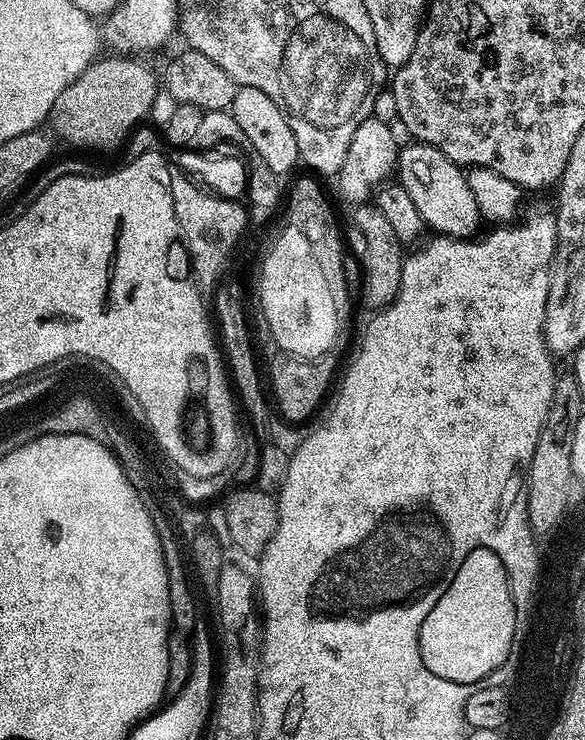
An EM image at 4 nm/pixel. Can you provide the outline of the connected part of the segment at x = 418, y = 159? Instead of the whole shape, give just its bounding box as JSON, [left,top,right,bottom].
[398,142,482,240]

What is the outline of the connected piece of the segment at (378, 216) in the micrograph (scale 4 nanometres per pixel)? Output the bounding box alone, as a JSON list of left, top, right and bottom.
[346,202,406,310]

